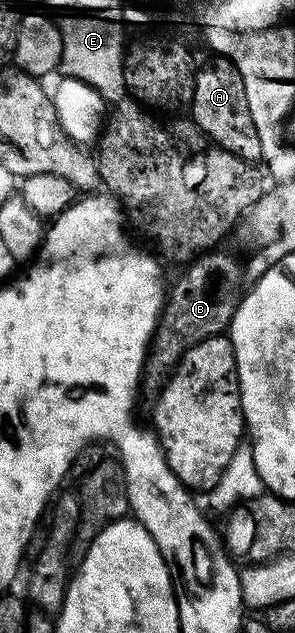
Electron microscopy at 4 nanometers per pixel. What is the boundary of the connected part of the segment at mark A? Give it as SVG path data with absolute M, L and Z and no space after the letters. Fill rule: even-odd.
M210 56L196 66L194 92L190 103L191 121L226 152L253 164L261 161L262 145L255 132L254 121L250 118L250 105L247 104L246 88L238 68L227 57Z

